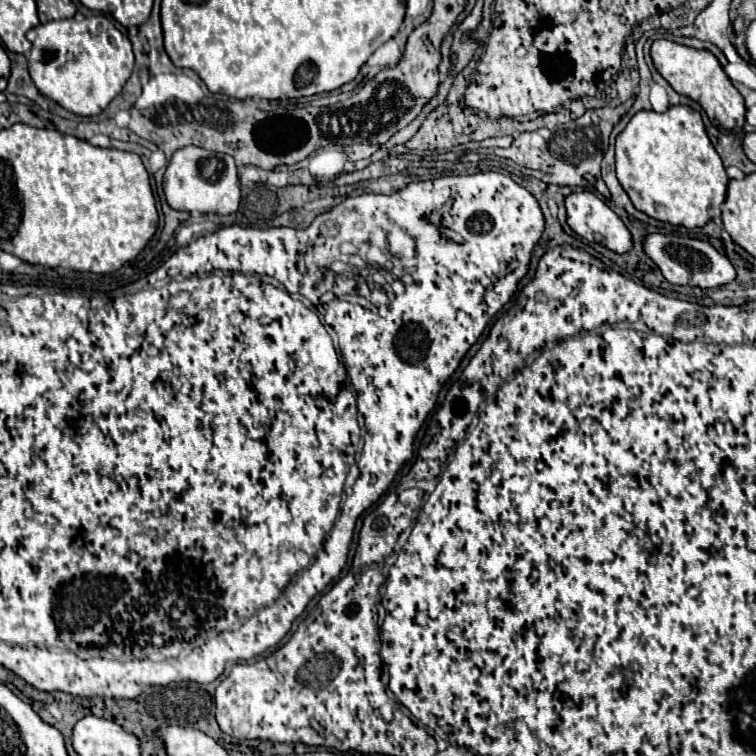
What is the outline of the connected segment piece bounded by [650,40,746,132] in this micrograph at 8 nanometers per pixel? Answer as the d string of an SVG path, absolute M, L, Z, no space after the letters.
M654 40L650 56L652 56L656 70L662 74L662 78L668 80L670 86L678 94L684 94L684 96L692 98L694 102L698 102L710 120L718 122L728 132L740 132L742 130L742 126L746 122L744 98L734 88L734 84L730 82L730 78L726 76L724 68L720 66L718 58L712 52L688 48L688 46L670 42L670 40Z

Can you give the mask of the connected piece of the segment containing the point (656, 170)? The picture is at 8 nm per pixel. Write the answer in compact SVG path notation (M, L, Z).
M670 106L662 114L654 110L642 110L634 114L622 134L616 138L615 171L632 204L644 214L660 222L686 228L700 228L709 221L722 225L720 206L726 200L728 176L718 152L706 134L700 112L692 110L690 106Z

